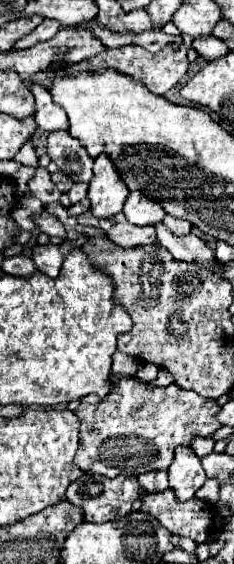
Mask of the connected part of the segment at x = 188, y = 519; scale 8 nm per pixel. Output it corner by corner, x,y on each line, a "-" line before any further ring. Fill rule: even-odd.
171,489
141,495
141,511
153,515
167,531
191,537
197,545
207,543
215,531
213,505
199,499
179,503

